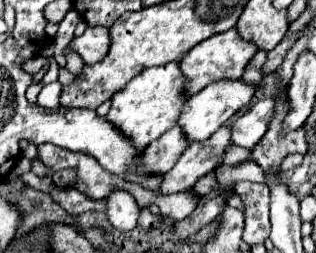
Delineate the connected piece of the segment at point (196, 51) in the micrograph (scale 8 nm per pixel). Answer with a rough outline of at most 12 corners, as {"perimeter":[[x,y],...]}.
{"perimeter":[[236,28],[200,42],[180,62],[184,94],[236,80],[256,54]]}

